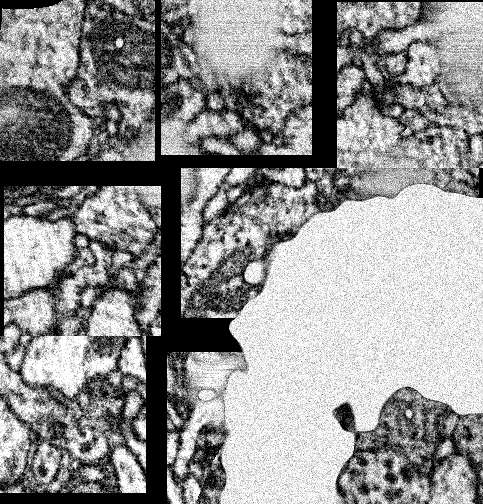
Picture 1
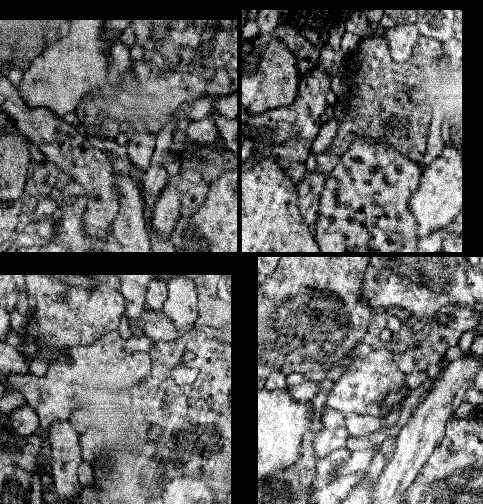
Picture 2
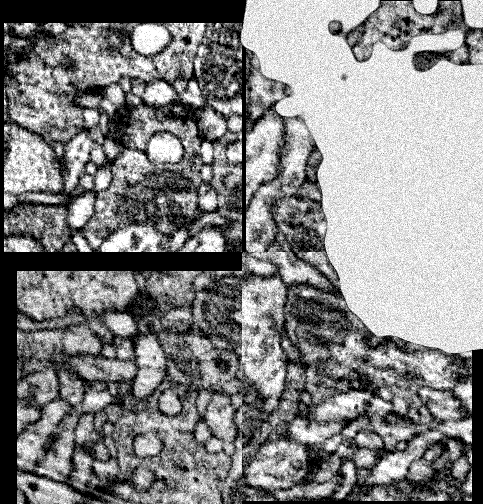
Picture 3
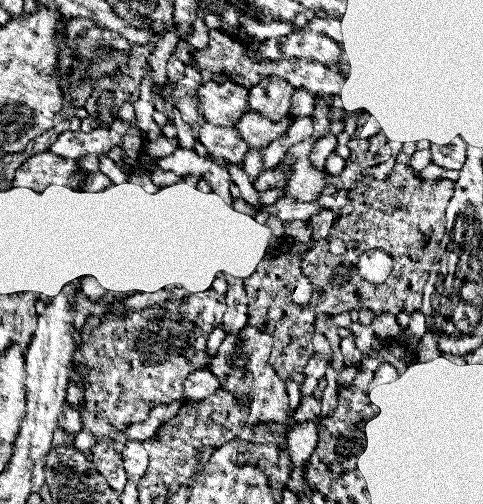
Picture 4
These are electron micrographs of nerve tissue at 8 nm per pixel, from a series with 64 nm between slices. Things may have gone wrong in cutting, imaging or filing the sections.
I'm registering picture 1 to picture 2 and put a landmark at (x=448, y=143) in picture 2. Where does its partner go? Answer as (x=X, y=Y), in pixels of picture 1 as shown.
(x=450, y=457)

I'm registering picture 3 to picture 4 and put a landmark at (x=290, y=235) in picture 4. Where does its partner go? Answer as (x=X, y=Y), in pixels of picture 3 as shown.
(x=45, y=28)

